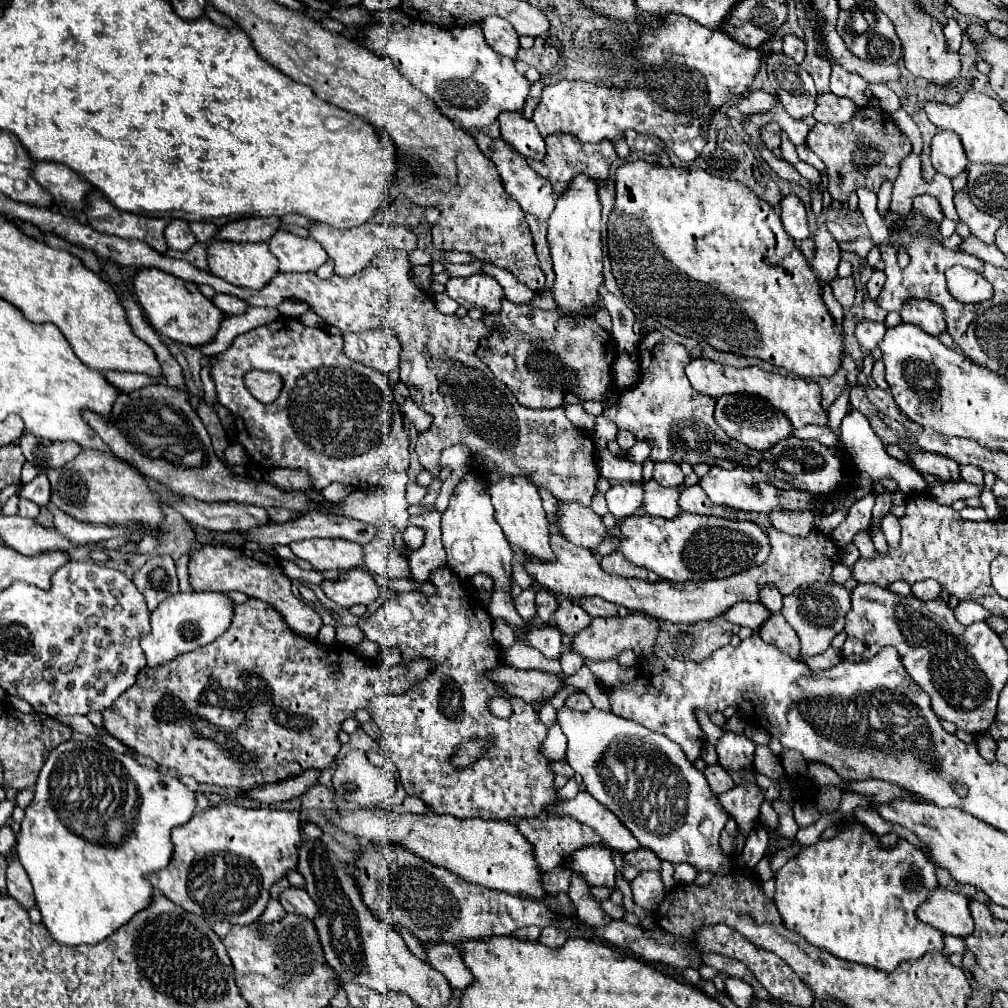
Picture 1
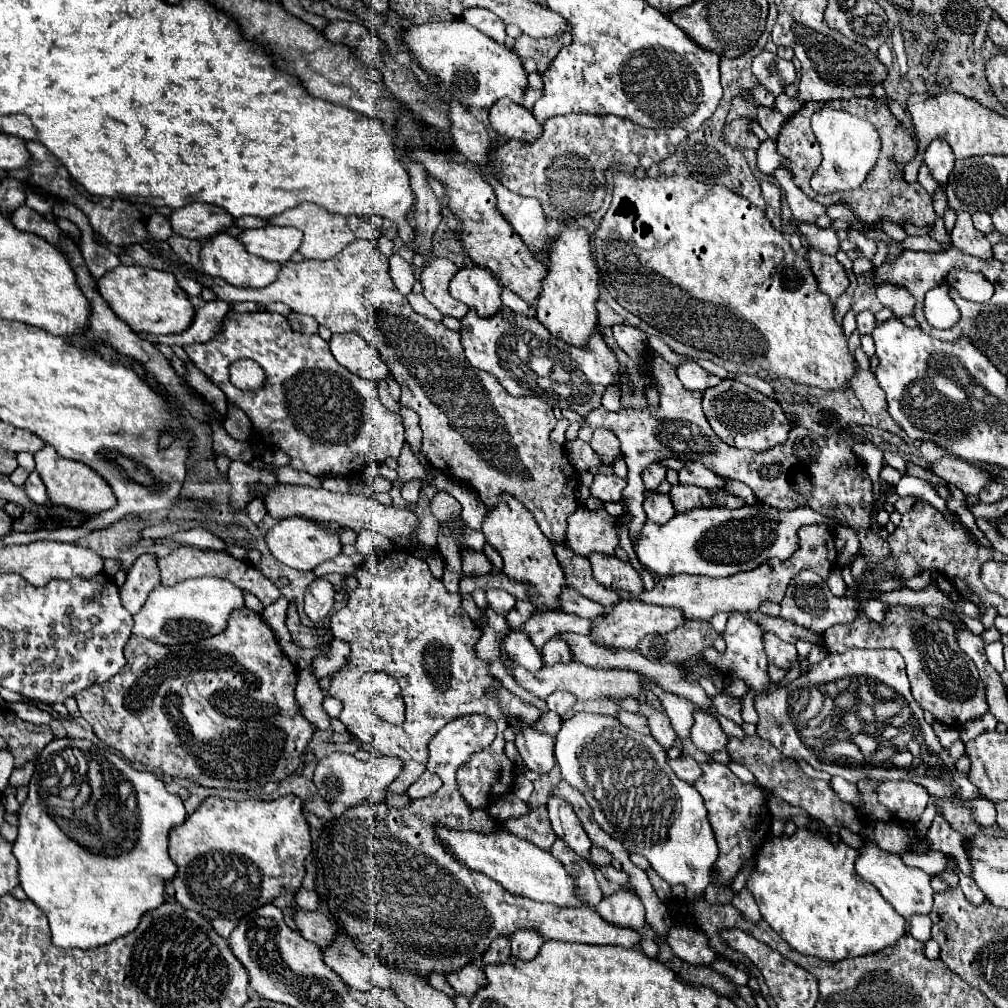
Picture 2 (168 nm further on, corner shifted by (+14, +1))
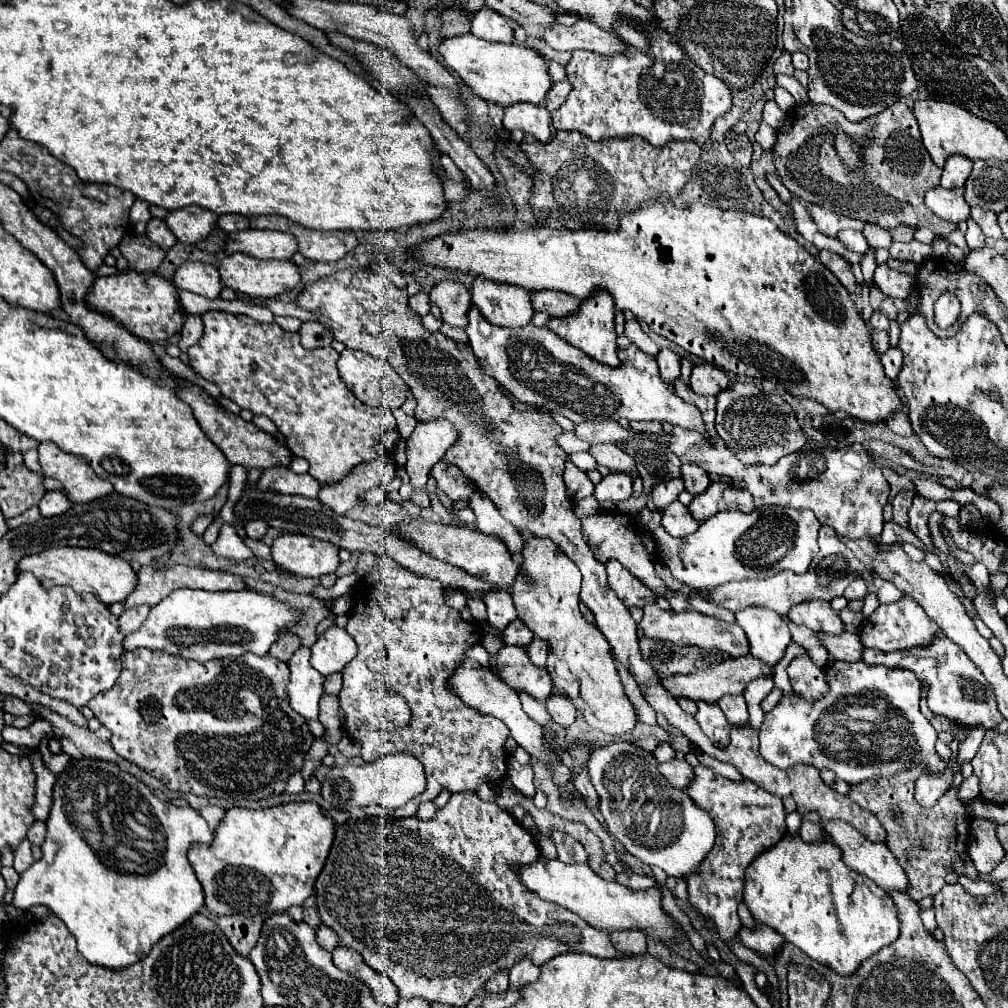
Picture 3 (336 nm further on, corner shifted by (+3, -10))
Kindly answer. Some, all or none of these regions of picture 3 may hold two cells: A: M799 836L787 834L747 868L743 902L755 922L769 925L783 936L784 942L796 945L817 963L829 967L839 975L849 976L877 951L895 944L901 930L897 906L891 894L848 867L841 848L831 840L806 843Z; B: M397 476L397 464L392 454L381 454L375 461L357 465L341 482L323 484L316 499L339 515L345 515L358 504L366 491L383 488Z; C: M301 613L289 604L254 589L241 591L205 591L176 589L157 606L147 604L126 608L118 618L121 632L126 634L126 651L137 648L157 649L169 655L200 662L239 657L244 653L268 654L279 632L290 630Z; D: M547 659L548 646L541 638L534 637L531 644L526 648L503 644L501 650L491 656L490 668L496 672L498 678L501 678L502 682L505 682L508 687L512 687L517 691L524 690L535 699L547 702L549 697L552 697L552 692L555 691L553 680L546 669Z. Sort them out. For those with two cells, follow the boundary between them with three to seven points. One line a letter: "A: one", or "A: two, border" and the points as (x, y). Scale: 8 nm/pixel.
A: one
B: one
C: two, border (150, 608), (146, 619), (127, 637)
D: two, border (526, 648), (528, 657), (535, 664), (545, 668)

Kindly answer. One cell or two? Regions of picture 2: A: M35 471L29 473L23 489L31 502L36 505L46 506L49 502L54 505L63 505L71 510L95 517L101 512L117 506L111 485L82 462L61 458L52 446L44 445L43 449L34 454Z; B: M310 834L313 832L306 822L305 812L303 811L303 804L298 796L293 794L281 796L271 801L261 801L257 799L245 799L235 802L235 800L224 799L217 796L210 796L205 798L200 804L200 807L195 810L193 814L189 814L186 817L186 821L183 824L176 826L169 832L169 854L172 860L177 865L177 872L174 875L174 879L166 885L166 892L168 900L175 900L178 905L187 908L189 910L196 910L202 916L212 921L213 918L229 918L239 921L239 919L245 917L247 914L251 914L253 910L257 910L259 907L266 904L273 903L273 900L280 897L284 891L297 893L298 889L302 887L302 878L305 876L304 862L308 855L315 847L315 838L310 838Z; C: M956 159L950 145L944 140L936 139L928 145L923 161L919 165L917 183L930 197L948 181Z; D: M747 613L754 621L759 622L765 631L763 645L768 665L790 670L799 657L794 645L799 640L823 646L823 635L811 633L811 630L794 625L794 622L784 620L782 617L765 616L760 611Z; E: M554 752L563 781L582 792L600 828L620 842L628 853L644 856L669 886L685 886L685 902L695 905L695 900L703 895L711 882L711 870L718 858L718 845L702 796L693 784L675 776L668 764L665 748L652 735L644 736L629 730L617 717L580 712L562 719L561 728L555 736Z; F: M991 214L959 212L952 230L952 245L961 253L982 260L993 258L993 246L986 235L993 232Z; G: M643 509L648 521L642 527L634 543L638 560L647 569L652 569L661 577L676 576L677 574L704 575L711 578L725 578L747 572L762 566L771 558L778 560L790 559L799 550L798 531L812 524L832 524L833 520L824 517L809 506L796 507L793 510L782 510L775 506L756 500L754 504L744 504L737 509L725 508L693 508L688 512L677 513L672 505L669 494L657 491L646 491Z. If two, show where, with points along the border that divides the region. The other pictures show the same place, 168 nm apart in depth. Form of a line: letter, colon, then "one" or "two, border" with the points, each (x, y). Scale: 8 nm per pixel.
A: two, border (34, 471), (39, 475), (44, 484), (50, 501)
B: one
C: two, border (922, 162), (929, 173), (942, 186)
D: two, border (765, 632), (770, 631), (783, 641), (793, 644)
E: one
F: two, border (971, 215), (973, 227), (985, 235)
G: two, border (677, 513), (664, 523), (648, 521)

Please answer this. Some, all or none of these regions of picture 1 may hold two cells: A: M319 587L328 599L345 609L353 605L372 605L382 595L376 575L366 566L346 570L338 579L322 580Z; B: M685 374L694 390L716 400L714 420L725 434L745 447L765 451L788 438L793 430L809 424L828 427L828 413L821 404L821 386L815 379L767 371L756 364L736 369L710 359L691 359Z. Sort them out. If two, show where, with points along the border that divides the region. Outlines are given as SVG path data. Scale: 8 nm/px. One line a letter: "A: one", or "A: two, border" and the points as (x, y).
A: one
B: two, border (716, 400), (722, 394), (743, 392), (761, 396), (787, 418), (793, 429)

